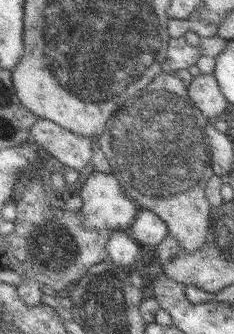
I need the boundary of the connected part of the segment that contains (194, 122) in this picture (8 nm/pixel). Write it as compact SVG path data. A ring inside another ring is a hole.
M160 73L157 74L143 89L137 91L135 95L132 95L126 102L117 106L117 109L109 116L105 121L105 128L103 134L98 138L99 148L105 154L106 159L110 163L110 169L112 174L118 180L118 184L124 188L126 194L135 201L140 209L145 209L153 214L156 214L162 222L166 223L168 227L168 234L173 236L185 251L195 251L204 244L207 238L208 227L210 226L210 218L212 214L211 206L206 198L205 185L207 181L213 176L211 158L209 154L209 147L207 146L204 122L206 118L203 114L192 104L190 97L188 96L188 89L186 83L176 75L176 73Z

